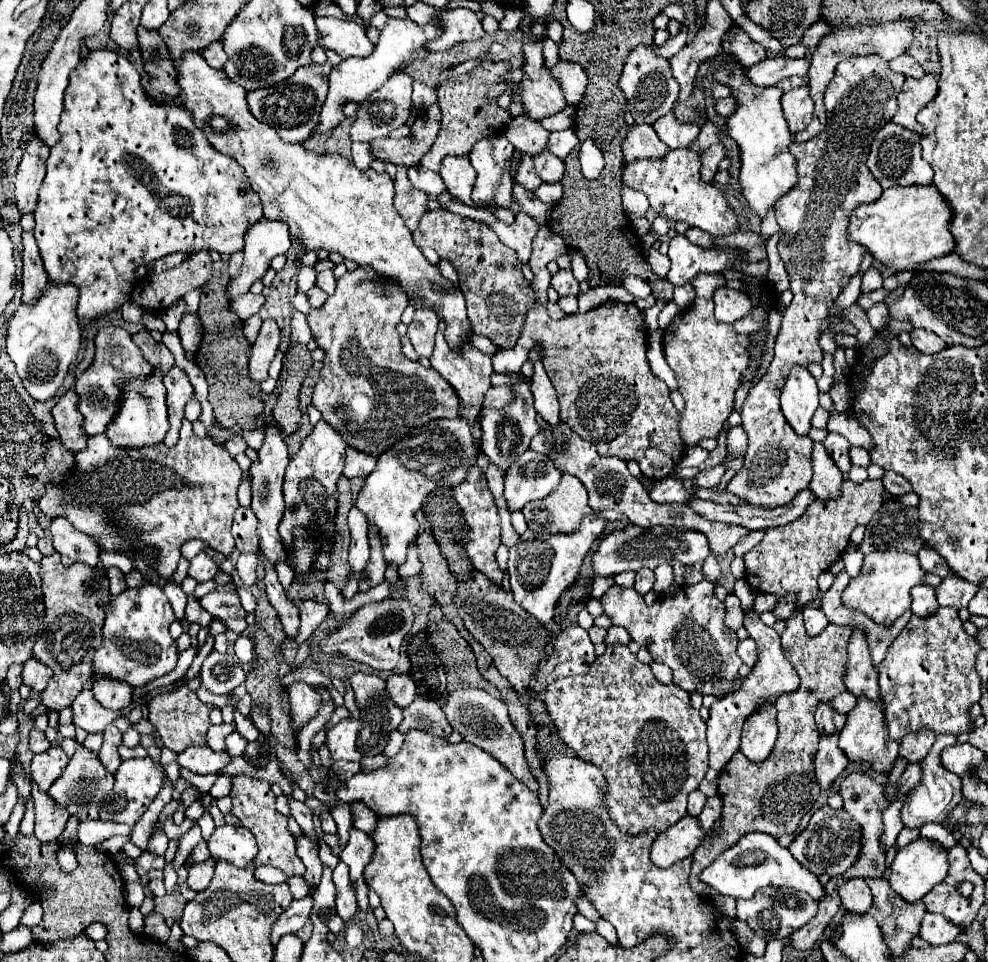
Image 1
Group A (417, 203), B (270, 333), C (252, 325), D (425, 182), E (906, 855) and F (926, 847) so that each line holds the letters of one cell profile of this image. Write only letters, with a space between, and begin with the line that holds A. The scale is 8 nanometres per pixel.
A
B
C
D
E F

